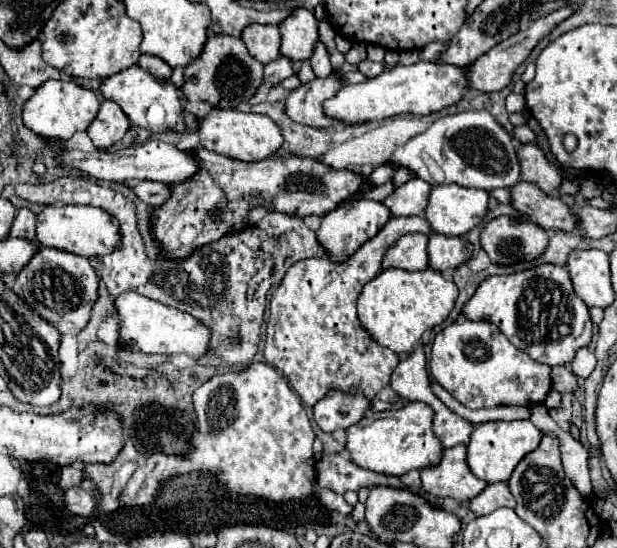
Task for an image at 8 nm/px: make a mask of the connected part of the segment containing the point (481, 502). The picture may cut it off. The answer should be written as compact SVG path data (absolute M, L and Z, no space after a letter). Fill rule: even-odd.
M505 482L487 484L487 488L471 500L471 510L473 510L477 516L491 514L491 512L497 510L499 506L515 508L515 498L513 498L513 494L509 492L509 486L507 486Z

